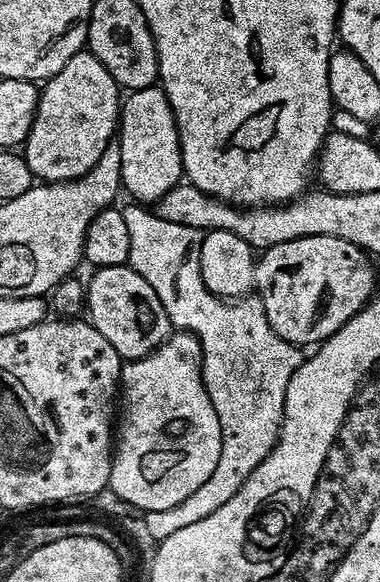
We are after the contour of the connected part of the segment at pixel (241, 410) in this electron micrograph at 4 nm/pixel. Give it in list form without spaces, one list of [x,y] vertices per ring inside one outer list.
[[[129,203],[123,206],[126,219],[126,231],[130,231],[130,255],[128,264],[150,287],[154,287],[154,295],[162,303],[166,315],[172,320],[177,330],[189,329],[200,340],[202,356],[202,372],[204,386],[210,395],[210,403],[214,403],[214,411],[218,415],[218,423],[222,430],[222,455],[218,459],[218,467],[214,467],[214,475],[194,491],[194,495],[186,495],[182,503],[170,507],[166,511],[150,511],[144,513],[144,529],[153,537],[153,542],[165,541],[174,531],[182,531],[182,527],[190,527],[190,523],[198,523],[198,519],[206,519],[212,515],[226,499],[234,499],[238,487],[246,483],[246,479],[271,453],[276,442],[280,440],[280,424],[284,422],[284,404],[286,403],[286,387],[290,387],[290,379],[294,371],[304,362],[305,354],[301,346],[292,345],[282,339],[270,327],[270,319],[266,319],[266,307],[262,307],[260,298],[245,295],[236,300],[216,297],[204,285],[200,270],[201,230],[186,227],[178,223],[163,221],[155,212],[149,211],[143,204]]]

